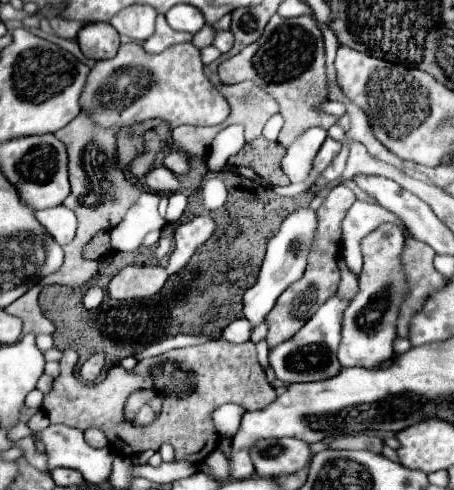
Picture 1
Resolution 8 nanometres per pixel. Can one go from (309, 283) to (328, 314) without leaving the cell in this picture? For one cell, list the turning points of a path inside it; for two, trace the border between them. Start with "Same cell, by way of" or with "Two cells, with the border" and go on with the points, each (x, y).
Two cells, with the border (270, 349), (293, 338), (318, 311), (318, 308), (337, 294)

